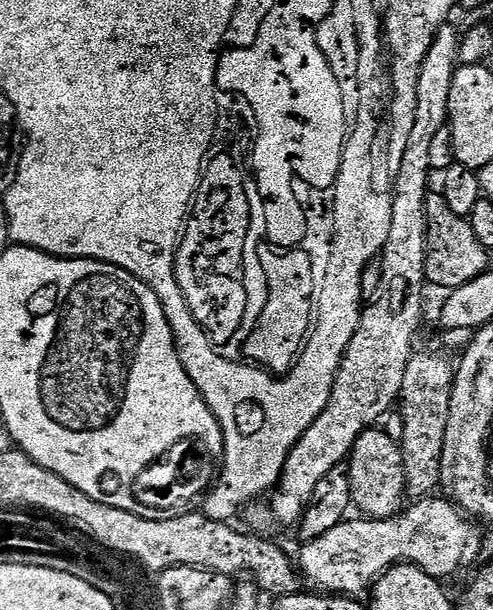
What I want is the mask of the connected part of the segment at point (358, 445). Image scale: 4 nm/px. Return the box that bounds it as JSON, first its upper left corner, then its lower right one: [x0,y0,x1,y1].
[346,427,406,520]

